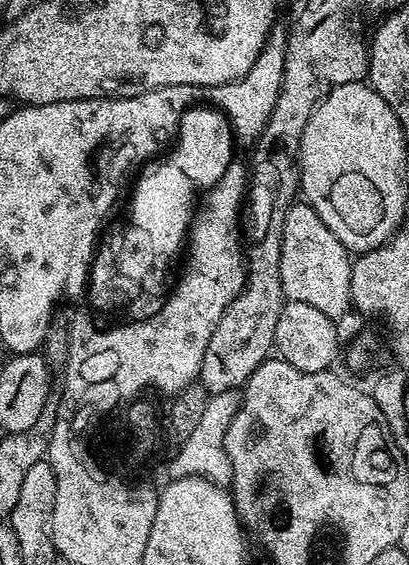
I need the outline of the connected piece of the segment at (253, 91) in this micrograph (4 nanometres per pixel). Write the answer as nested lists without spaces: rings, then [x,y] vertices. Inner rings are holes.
[[[274,30],[265,40],[264,47],[260,48],[259,54],[252,60],[249,72],[236,83],[224,83],[221,87],[208,88],[212,106],[222,110],[229,116],[230,124],[236,138],[245,143],[252,144],[260,139],[265,132],[276,109],[277,98],[281,93],[281,82],[285,73],[285,44],[287,35],[284,30]]]

